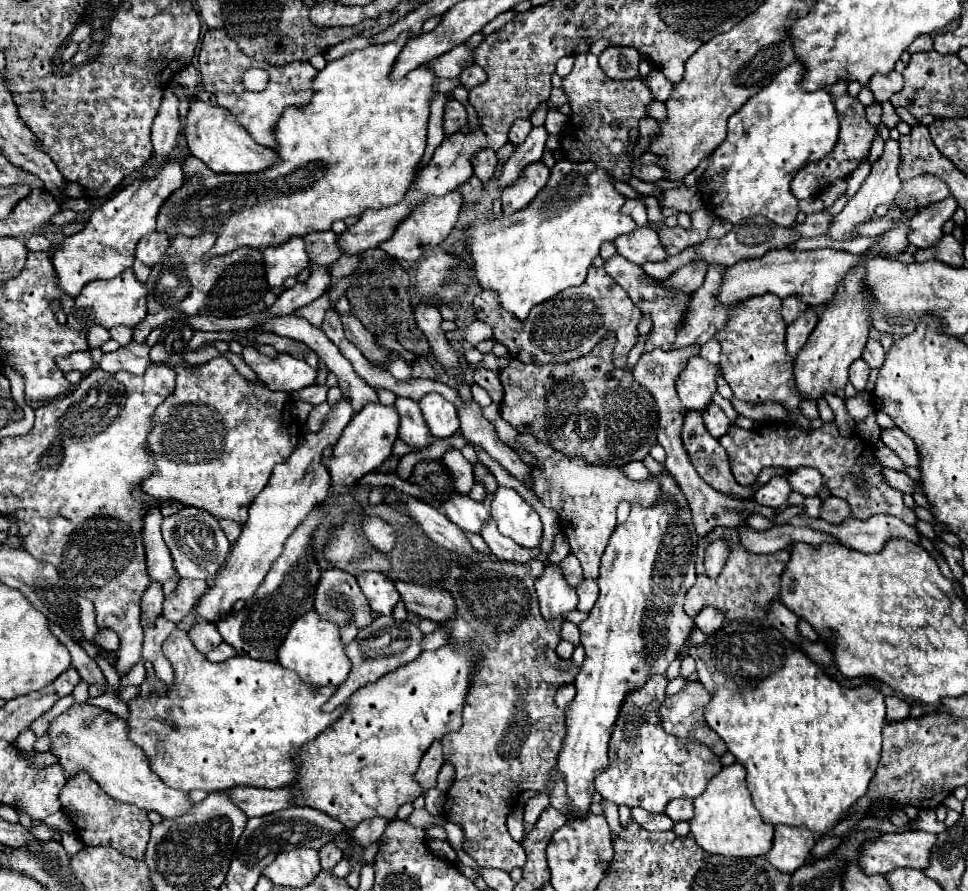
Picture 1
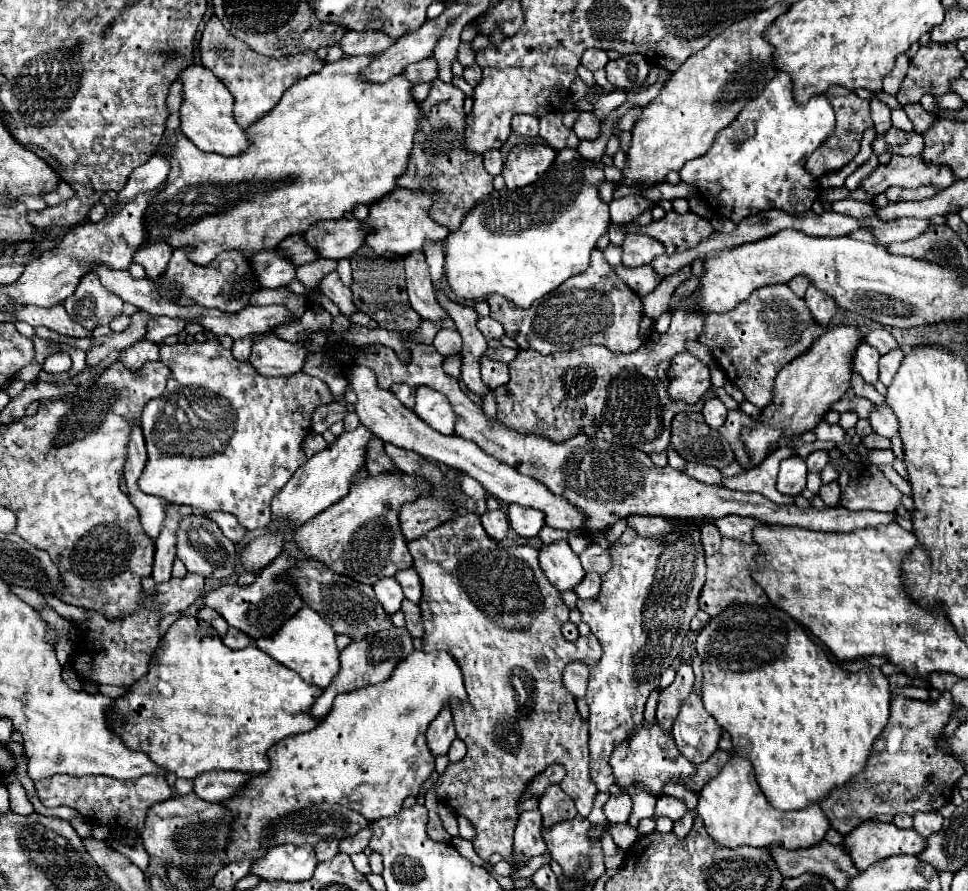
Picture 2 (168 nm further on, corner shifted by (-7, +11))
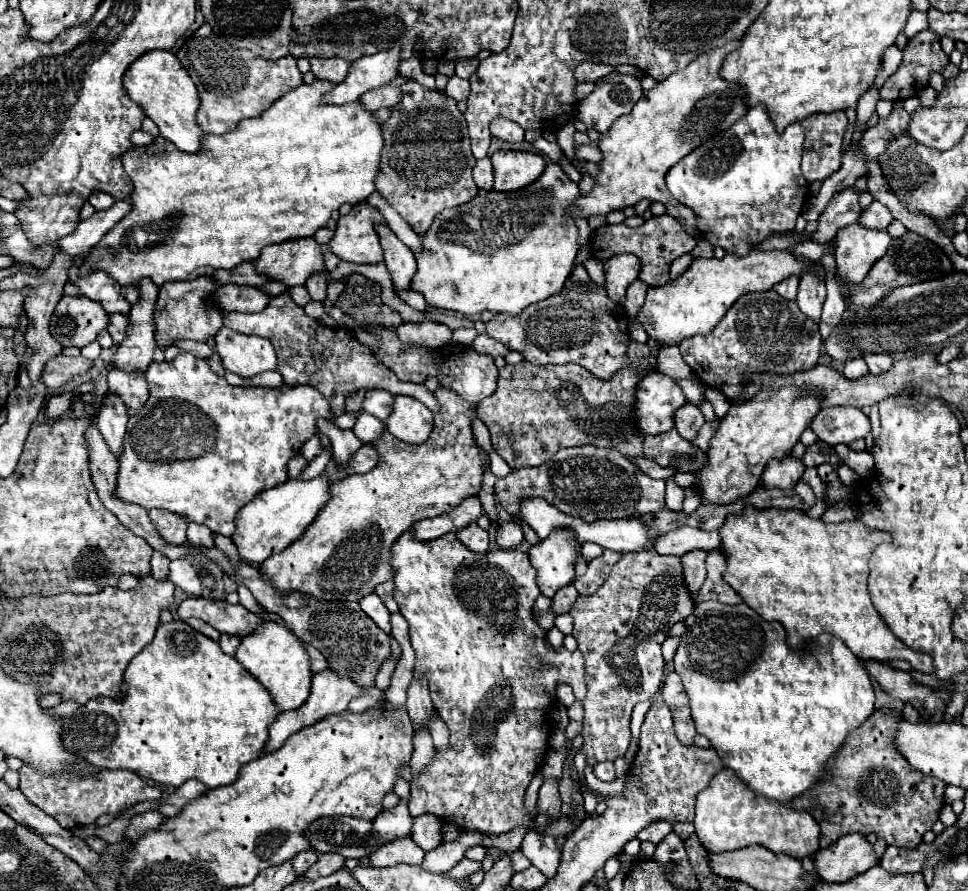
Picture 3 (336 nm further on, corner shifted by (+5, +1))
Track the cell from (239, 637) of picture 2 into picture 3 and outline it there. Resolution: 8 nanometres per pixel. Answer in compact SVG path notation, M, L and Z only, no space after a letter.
M221 633L219 645L221 645L223 653L227 653L227 655L235 655L235 651L237 651L237 647L239 647L239 641L241 641L241 639L237 639L235 635L227 635L227 633Z

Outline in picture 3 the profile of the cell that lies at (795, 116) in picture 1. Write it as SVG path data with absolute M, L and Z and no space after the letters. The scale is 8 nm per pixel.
M757 105L727 131L705 141L701 147L693 149L685 159L681 159L681 163L673 165L665 179L667 189L681 205L695 211L697 229L711 247L723 247L727 253L741 257L769 235L795 231L795 219L799 217L807 199L807 181L799 169L803 139L805 135L801 123L789 125L781 135L775 133L765 107Z

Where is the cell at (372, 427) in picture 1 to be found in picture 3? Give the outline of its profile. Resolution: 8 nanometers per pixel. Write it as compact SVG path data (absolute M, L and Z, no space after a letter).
M319 475L311 481L289 479L277 487L271 487L269 491L261 491L257 499L249 501L237 513L237 531L231 537L241 559L249 563L263 563L269 555L281 553L295 539L301 537L305 527L309 527L309 523L315 519L317 511L327 503L327 499L329 479L325 475Z

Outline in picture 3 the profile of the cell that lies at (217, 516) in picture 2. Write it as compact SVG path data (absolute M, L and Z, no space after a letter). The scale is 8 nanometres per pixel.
M189 523L187 539L199 547L213 547L213 531L209 531L209 527L199 523Z

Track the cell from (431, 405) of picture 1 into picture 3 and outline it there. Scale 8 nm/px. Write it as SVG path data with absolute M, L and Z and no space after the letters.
M395 397L393 413L383 423L387 431L397 439L419 445L429 437L433 429L433 413L425 411L425 407L421 407L421 403L417 403L415 399Z

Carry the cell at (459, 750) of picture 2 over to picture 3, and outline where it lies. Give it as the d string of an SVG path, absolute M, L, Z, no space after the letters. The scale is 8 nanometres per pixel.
M435 713L433 715L433 721L429 721L429 733L433 737L433 743L437 749L447 749L449 745L449 731L447 731L447 725L443 723L443 719Z

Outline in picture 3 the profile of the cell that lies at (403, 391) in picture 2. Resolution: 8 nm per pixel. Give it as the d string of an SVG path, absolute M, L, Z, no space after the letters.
M367 391L363 411L369 411L369 415L377 419L387 419L393 411L393 395L389 395L389 391Z

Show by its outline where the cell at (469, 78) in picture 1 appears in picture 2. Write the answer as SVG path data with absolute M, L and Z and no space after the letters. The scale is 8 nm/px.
M473 63L473 65L465 67L463 79L465 79L465 81L471 85L471 87L475 87L475 85L481 81L481 67L479 67L477 63Z

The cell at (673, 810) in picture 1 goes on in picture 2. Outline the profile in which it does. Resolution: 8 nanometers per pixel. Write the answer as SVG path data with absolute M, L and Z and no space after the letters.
M663 795L661 799L657 799L657 807L655 807L655 815L665 815L673 821L681 819L685 813L689 811L689 807L685 805L685 801L671 797L671 795Z

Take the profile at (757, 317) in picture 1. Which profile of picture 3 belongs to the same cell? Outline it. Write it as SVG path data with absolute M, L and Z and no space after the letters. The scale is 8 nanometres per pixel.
M767 291L739 297L711 333L689 337L679 343L679 349L685 363L703 385L717 389L729 401L739 403L743 375L753 375L757 371L789 375L813 369L821 355L821 335L817 323L805 317L795 301L783 299L775 291Z

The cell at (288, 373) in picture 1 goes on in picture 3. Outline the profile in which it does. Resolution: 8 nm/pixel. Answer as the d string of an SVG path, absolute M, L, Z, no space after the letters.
M221 327L215 335L215 353L221 357L225 371L241 377L253 377L277 367L277 357L269 339L235 333L229 327Z

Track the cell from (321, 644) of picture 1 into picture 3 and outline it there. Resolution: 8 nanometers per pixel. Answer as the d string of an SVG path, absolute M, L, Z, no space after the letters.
M263 623L253 635L247 635L241 639L241 645L237 647L235 659L243 663L243 667L269 691L273 697L273 703L277 707L277 713L297 709L305 703L311 689L311 669L309 669L309 655L303 647L303 641L297 639L291 631L277 623Z

